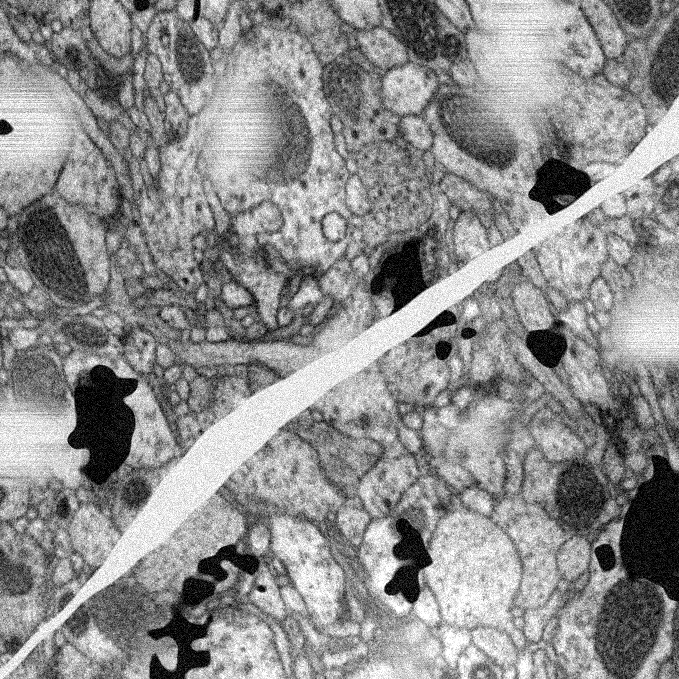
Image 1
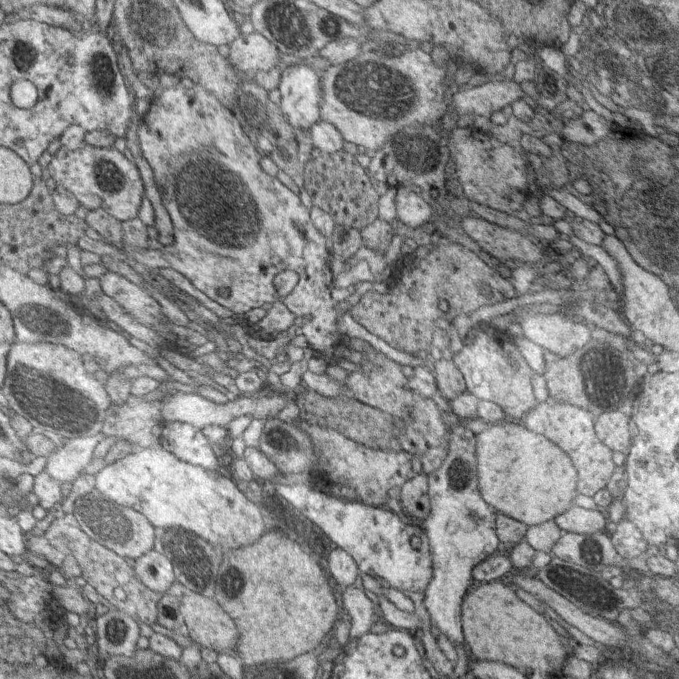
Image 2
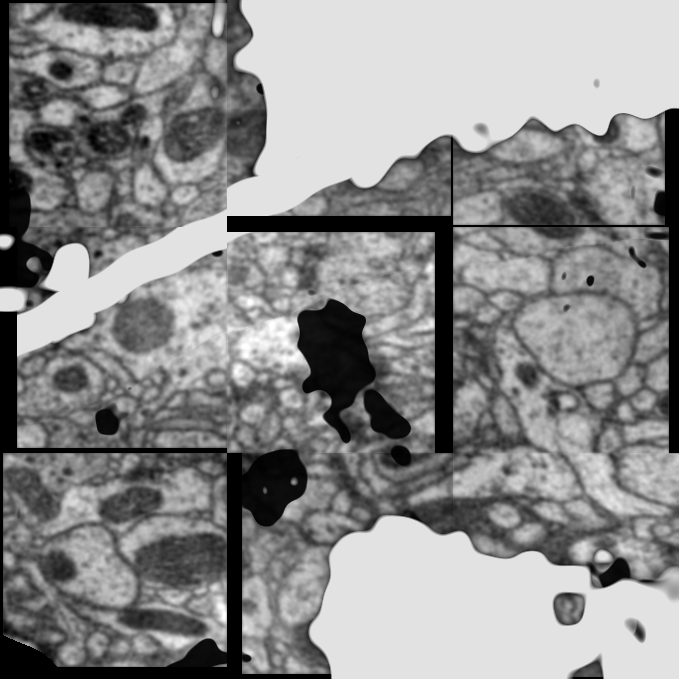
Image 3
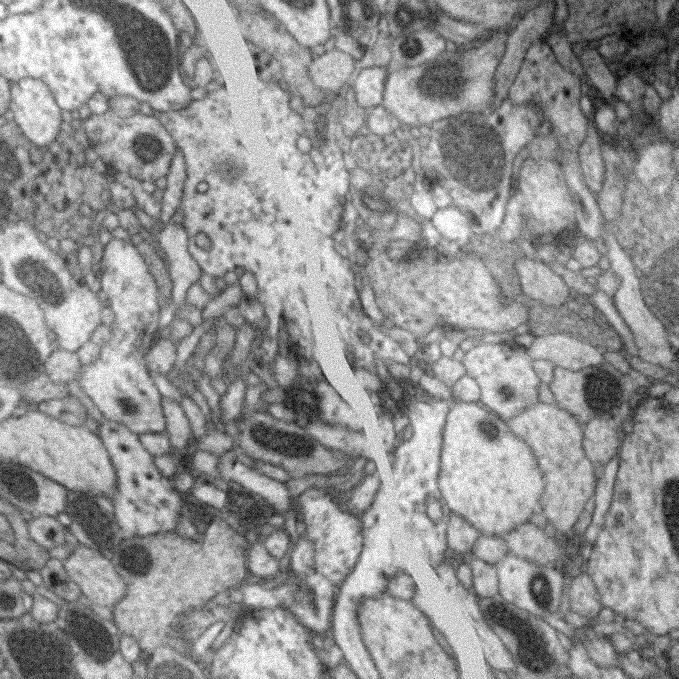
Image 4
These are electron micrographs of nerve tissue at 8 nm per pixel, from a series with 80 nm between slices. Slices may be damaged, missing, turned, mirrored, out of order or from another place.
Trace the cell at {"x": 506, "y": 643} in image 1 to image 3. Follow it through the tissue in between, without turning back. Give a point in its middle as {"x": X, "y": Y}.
{"x": 651, "y": 344}

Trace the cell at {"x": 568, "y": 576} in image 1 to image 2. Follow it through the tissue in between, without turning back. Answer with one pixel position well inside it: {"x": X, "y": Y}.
{"x": 612, "y": 426}

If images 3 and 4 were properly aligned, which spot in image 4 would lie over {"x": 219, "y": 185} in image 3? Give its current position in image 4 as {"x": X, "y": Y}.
{"x": 414, "y": 147}

